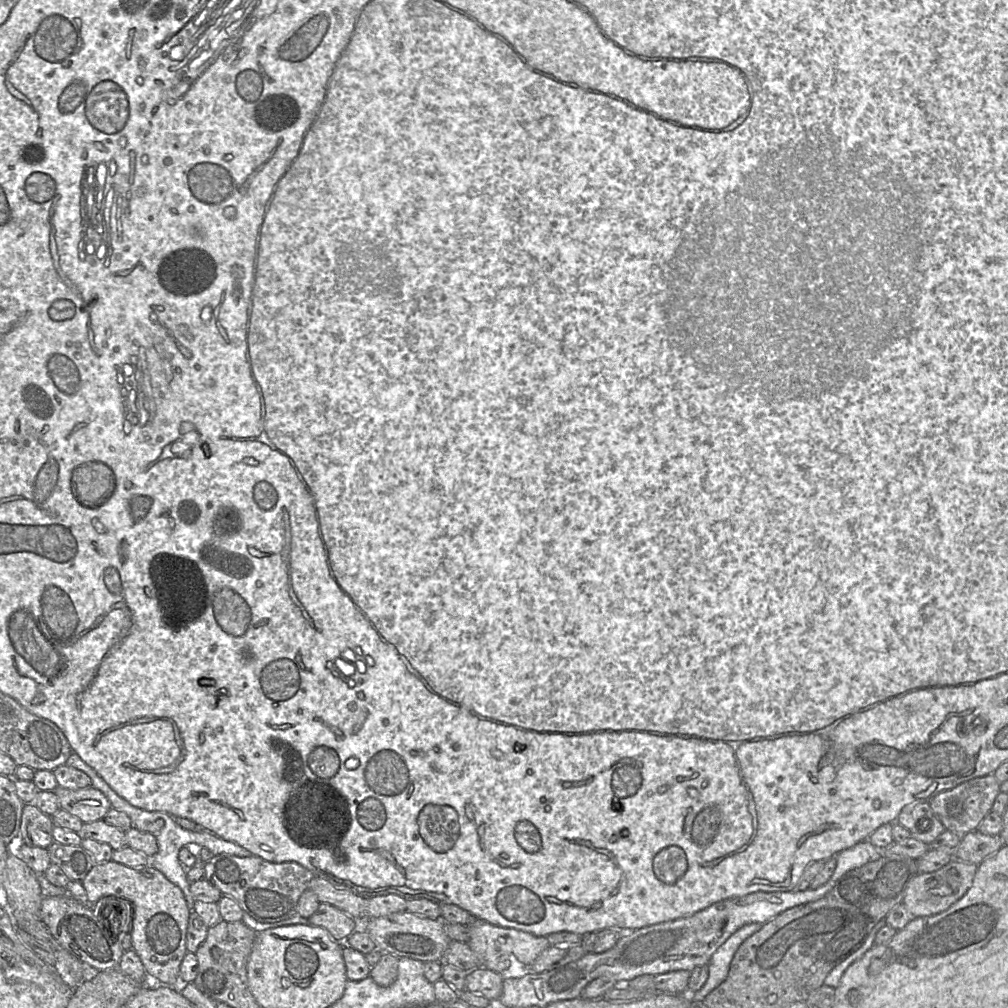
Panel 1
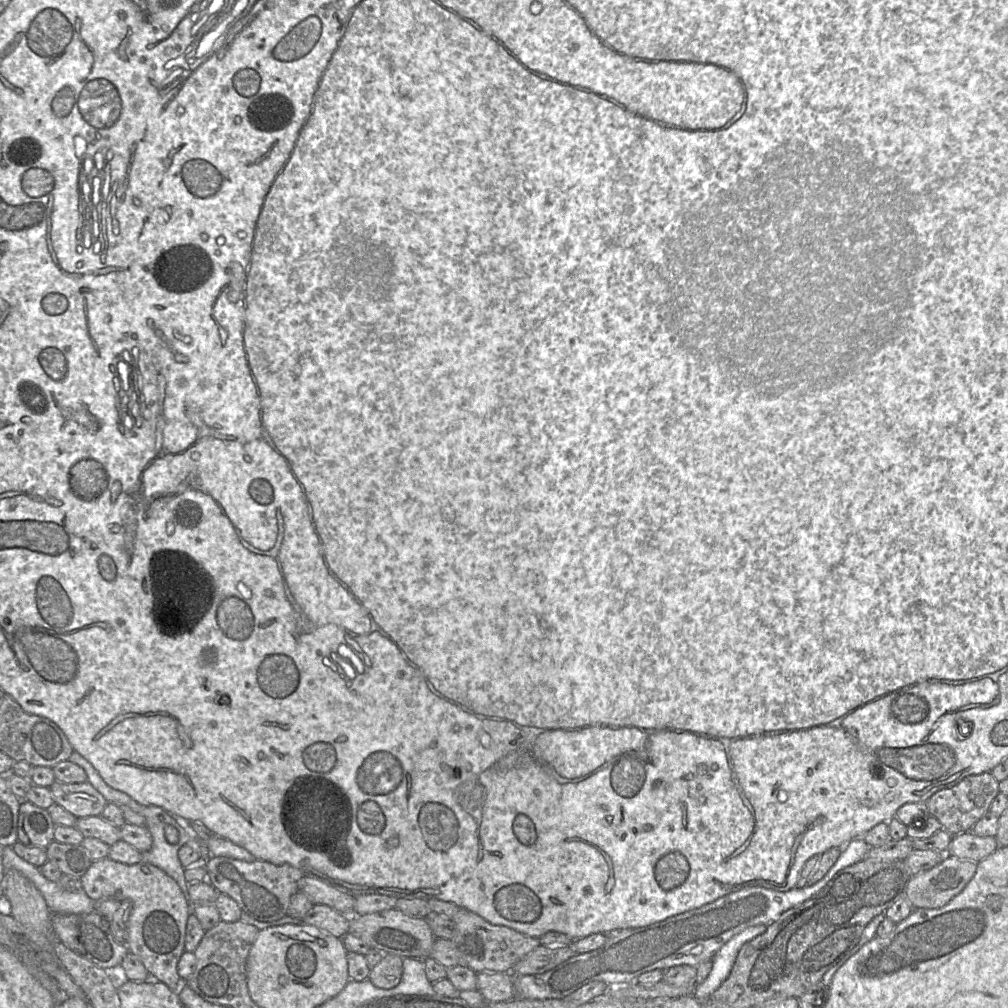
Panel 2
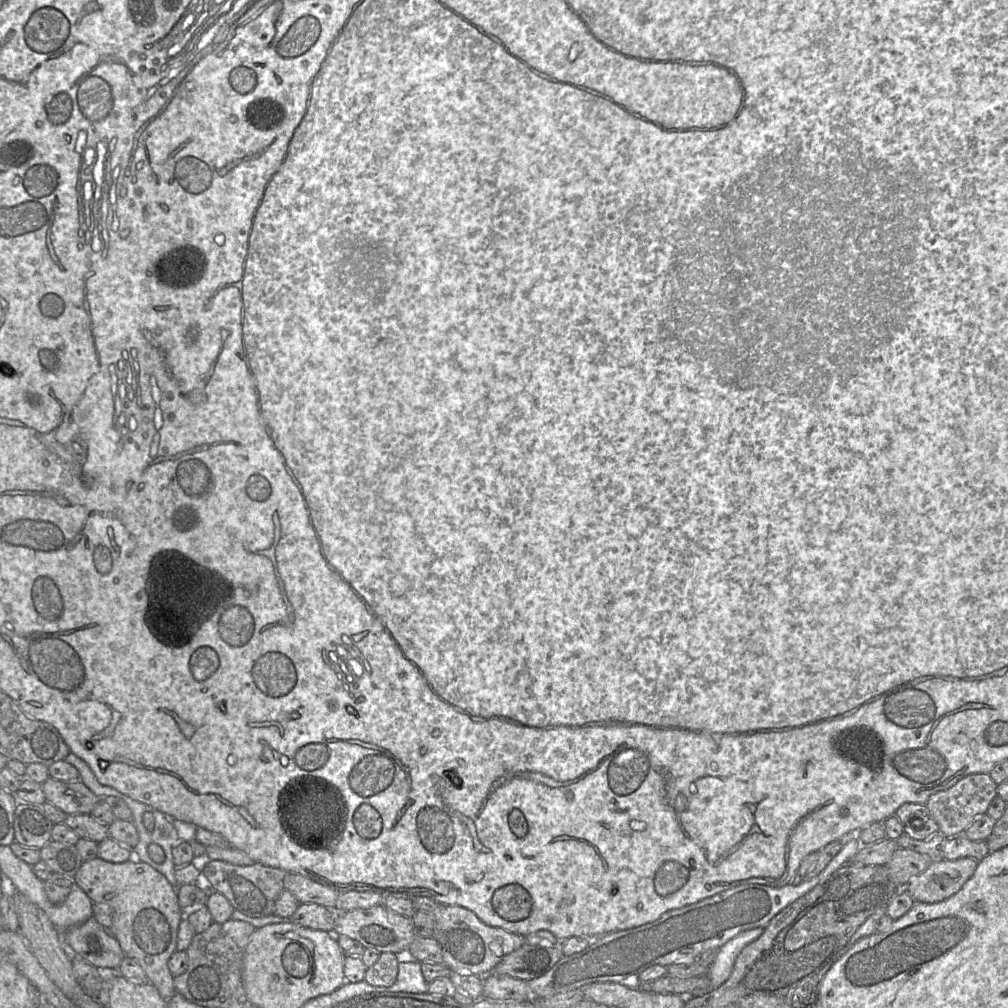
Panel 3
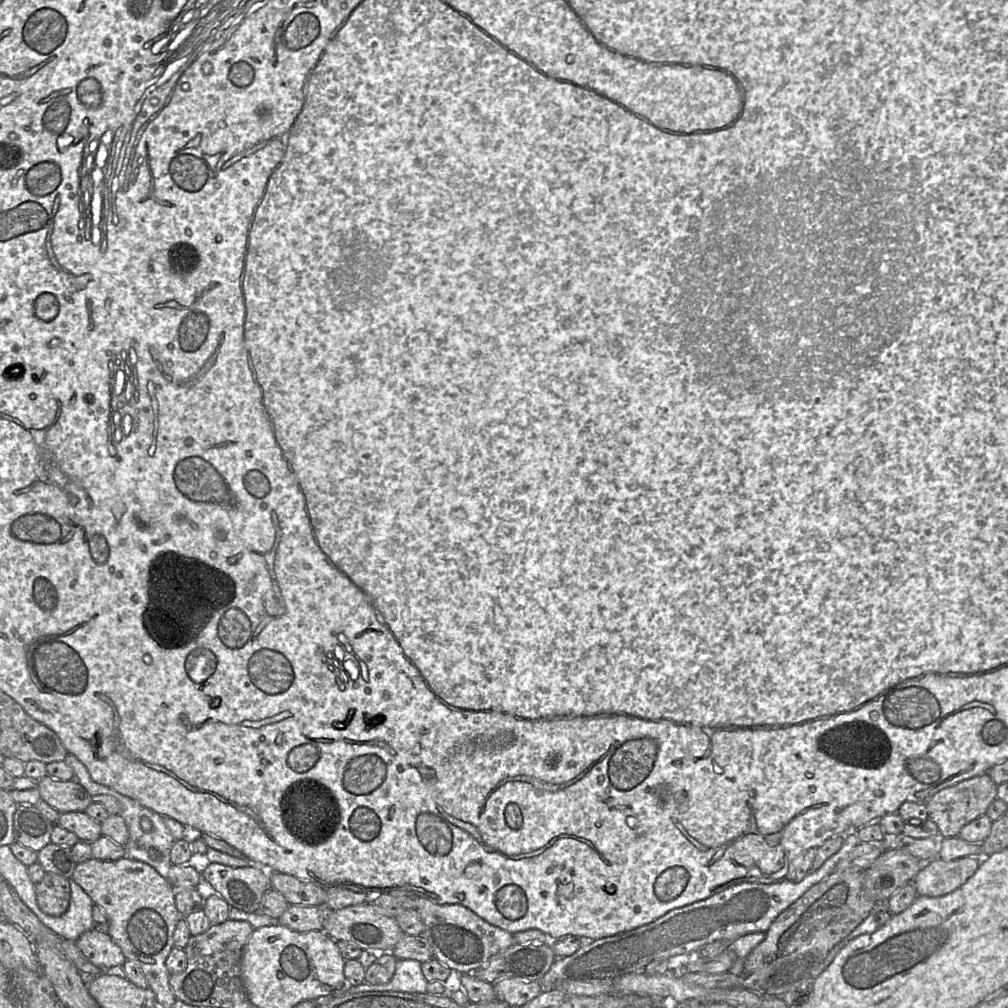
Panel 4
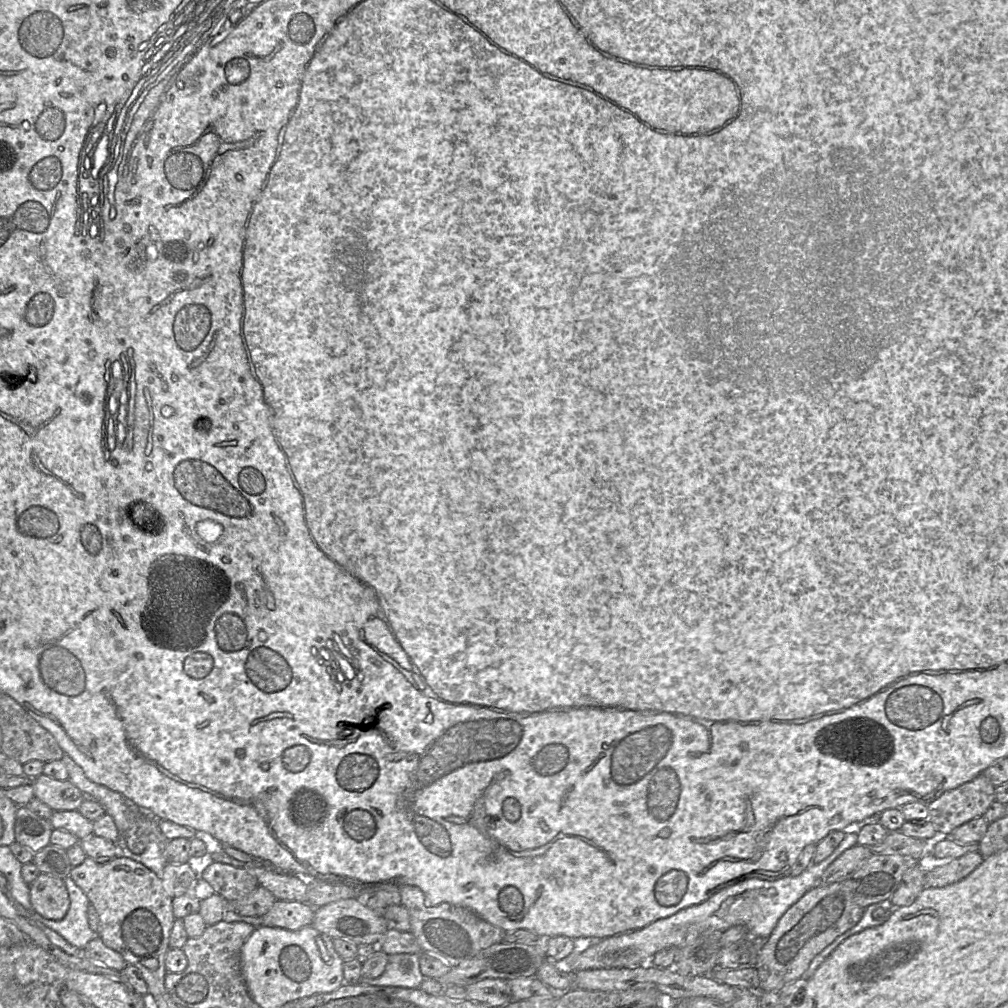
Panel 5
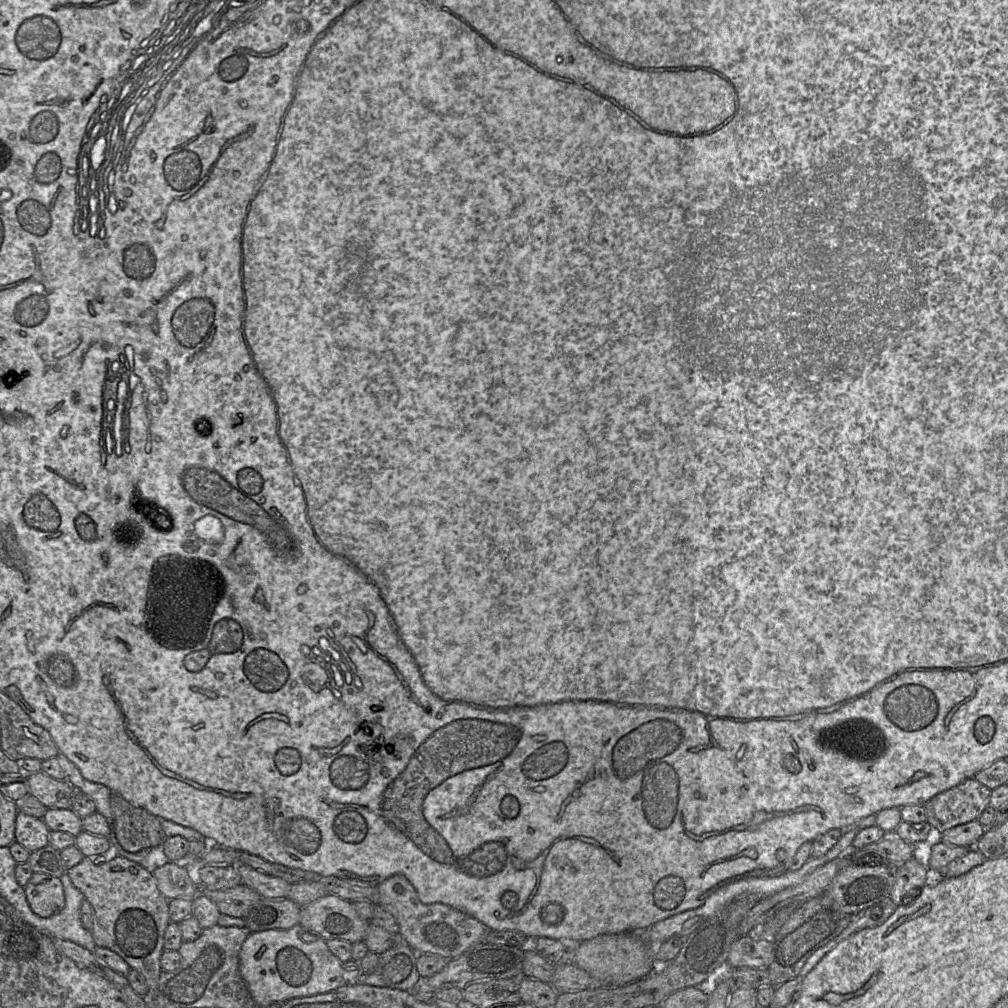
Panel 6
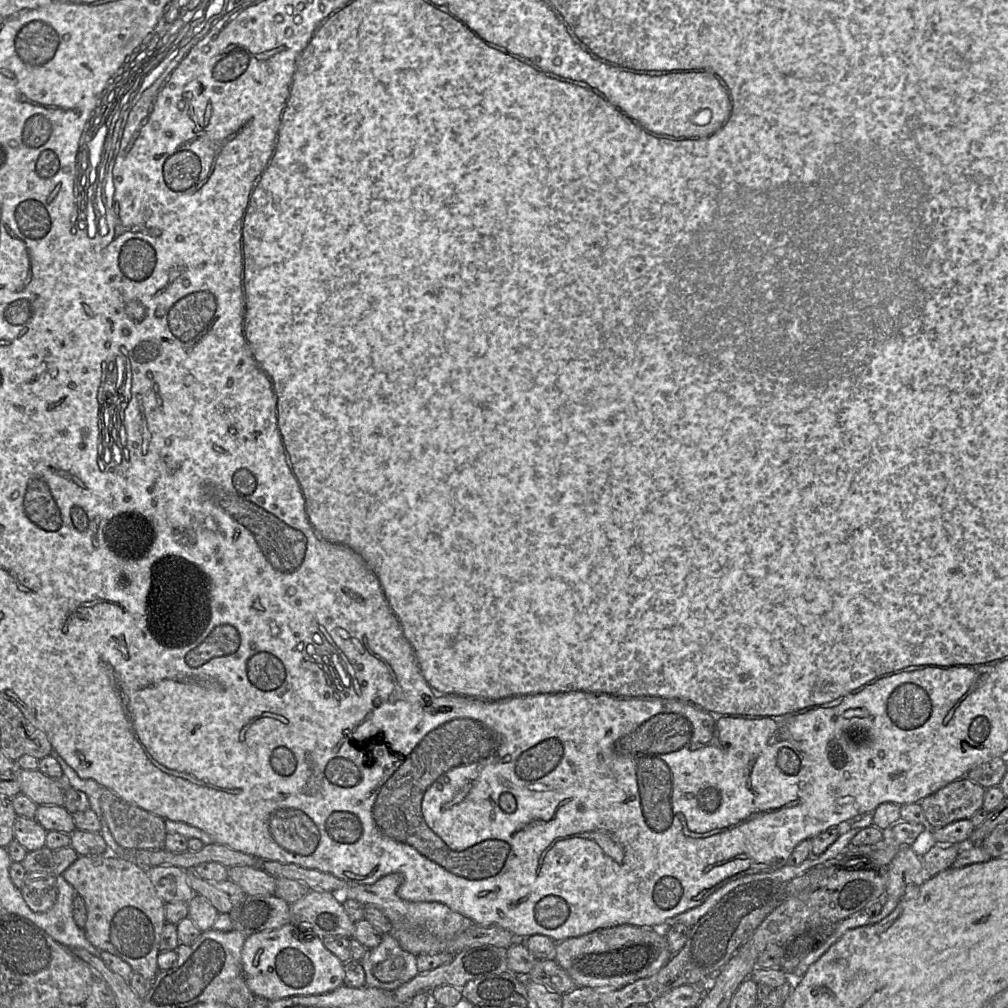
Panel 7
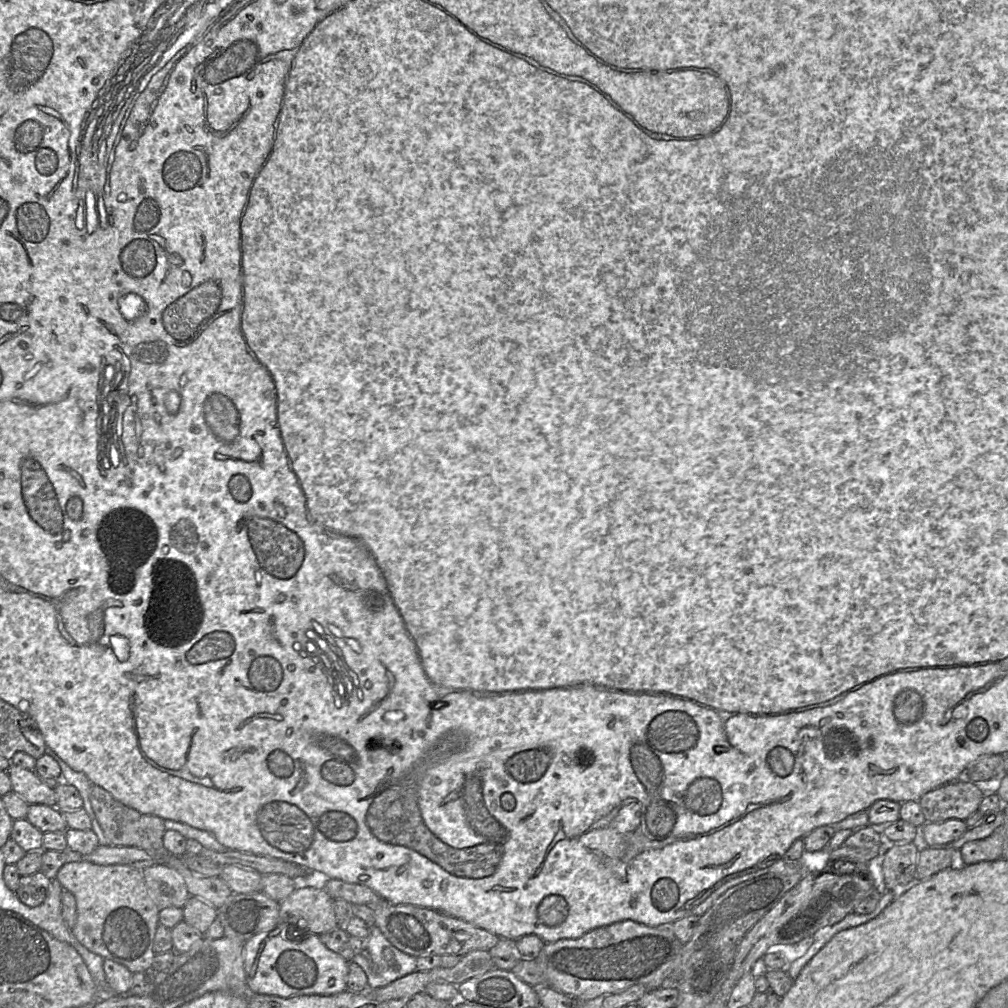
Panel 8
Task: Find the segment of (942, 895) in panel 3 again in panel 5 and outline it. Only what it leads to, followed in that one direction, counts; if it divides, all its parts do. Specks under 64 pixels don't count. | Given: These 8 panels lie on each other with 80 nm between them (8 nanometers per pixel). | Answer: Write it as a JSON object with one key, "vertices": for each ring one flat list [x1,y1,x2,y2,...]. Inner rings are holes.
{"vertices":[[976,851,939,863,925,874,925,888,940,888,954,884,972,873,983,860,984,857]]}

